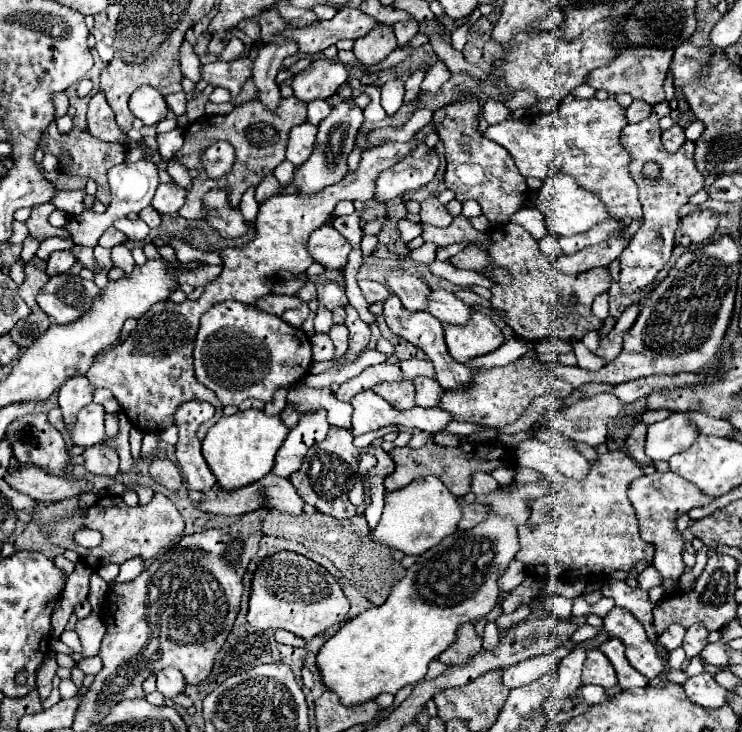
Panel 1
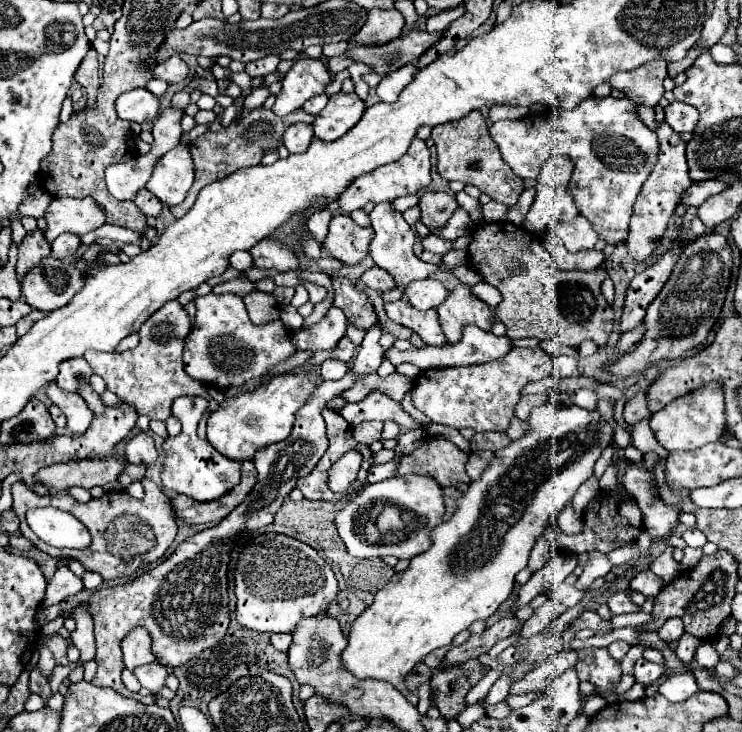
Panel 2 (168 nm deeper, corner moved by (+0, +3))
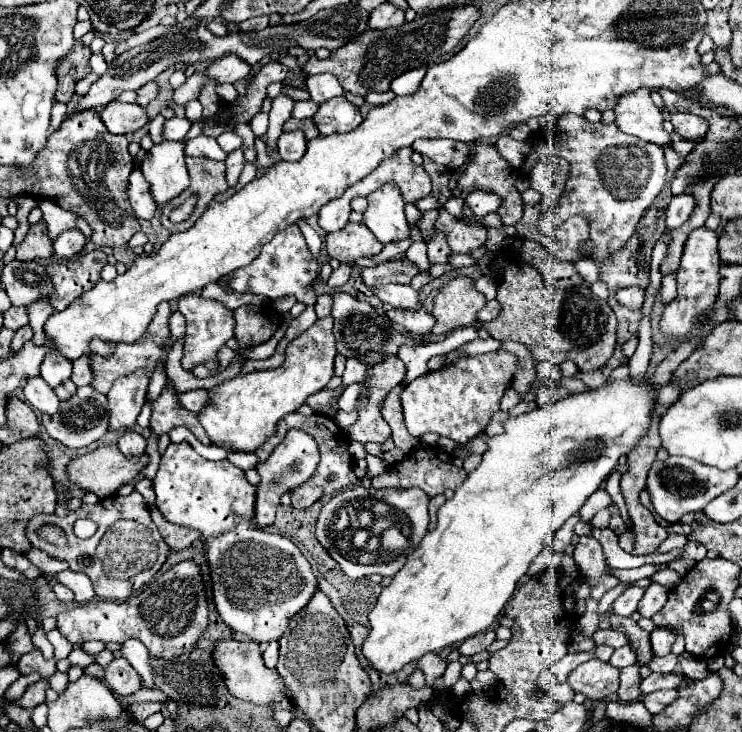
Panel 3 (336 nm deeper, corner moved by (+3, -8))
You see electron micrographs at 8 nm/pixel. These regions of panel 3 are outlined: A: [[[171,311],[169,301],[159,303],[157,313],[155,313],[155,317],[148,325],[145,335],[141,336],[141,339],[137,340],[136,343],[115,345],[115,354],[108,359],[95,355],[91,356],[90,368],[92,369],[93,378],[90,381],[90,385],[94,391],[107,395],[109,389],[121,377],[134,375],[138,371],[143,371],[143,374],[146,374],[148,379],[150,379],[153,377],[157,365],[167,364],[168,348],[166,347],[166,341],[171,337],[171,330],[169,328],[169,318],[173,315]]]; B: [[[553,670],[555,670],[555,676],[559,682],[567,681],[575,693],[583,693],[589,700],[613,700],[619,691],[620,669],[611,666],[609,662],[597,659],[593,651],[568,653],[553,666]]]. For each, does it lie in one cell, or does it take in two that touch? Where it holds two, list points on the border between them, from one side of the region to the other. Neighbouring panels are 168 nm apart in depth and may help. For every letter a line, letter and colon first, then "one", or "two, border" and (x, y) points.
A: one
B: two, border (594, 657), (581, 663), (566, 680)

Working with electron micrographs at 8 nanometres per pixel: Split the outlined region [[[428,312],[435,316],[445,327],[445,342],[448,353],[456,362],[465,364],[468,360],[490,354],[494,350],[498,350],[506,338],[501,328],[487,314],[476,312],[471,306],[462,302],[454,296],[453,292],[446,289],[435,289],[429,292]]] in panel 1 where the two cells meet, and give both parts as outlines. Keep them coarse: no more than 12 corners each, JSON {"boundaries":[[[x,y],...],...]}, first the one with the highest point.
{"boundaries":[[[446,289],[429,292],[428,312],[465,326],[473,308]],[[487,314],[445,325],[456,362],[498,350],[506,338]]]}

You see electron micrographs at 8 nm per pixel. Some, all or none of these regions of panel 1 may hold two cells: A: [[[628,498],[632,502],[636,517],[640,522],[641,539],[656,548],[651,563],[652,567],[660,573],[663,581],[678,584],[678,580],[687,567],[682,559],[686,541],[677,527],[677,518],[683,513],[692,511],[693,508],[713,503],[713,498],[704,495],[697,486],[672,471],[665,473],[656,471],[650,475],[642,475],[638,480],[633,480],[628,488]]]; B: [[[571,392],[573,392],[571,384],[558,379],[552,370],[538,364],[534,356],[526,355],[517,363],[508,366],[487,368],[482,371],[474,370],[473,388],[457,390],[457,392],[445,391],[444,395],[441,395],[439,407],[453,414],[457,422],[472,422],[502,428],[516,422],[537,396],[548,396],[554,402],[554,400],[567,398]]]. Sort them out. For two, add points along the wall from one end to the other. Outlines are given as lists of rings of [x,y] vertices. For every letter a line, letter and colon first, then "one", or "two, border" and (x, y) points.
A: one
B: one

